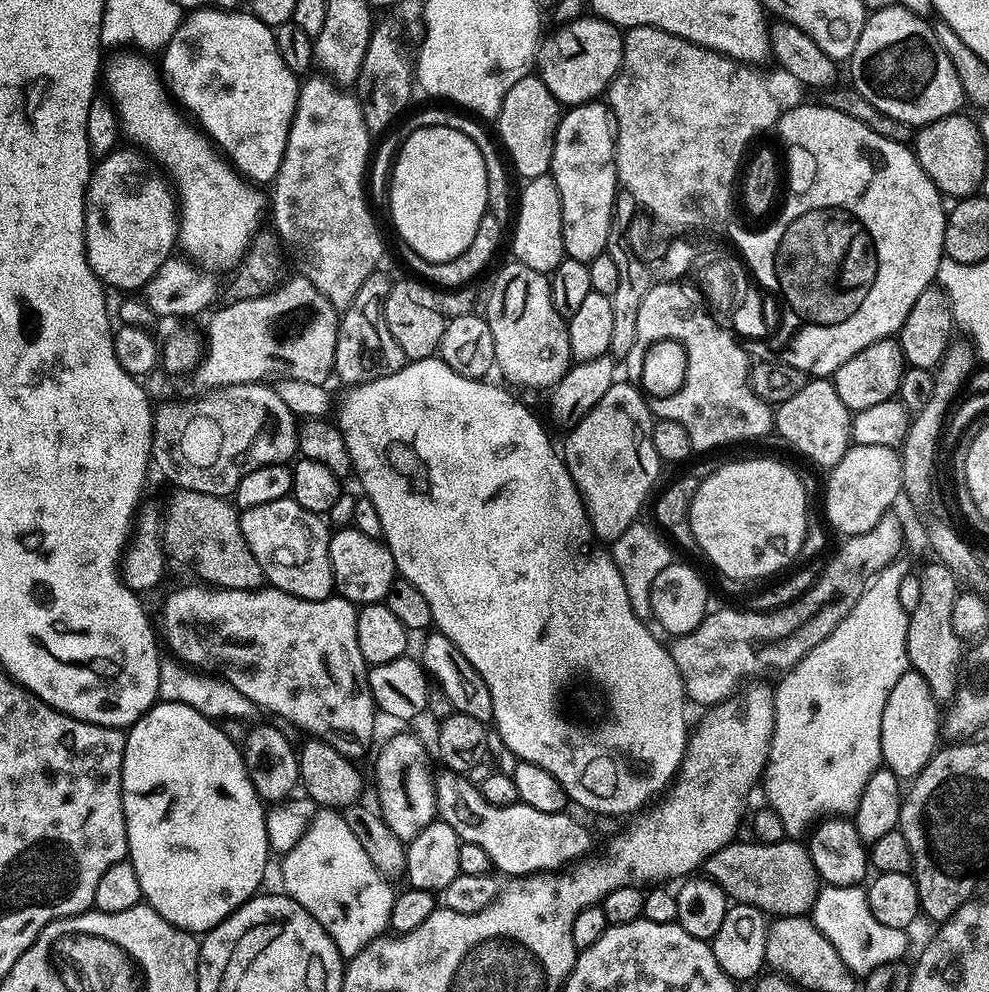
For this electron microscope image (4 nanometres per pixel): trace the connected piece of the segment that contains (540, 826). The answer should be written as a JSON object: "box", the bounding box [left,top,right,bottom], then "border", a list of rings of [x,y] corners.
{"box":[435,771,592,877],"border":[[[441,771],[441,776],[435,777],[436,786],[436,811],[439,819],[445,820],[460,836],[465,844],[482,846],[486,854],[490,854],[492,863],[497,873],[505,872],[505,877],[531,876],[533,872],[554,872],[565,866],[579,861],[589,855],[592,844],[592,836],[575,820],[568,816],[567,811],[547,812],[546,810],[534,810],[529,804],[511,804],[510,806],[494,806],[482,798],[479,787],[471,784],[467,775],[459,772]]]}

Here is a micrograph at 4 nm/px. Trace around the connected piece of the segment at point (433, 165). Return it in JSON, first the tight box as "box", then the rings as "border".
{"box":[390,127,488,262],"border":[[[442,127],[441,130],[429,130],[429,132],[418,132],[414,136],[413,142],[408,142],[404,147],[404,156],[398,160],[396,167],[396,186],[390,190],[392,197],[392,224],[396,227],[398,235],[404,239],[404,248],[409,252],[417,252],[422,258],[426,258],[430,262],[446,262],[453,260],[462,255],[466,250],[466,246],[470,246],[470,242],[474,242],[474,234],[478,234],[478,222],[482,222],[482,218],[488,212],[488,191],[486,190],[486,165],[482,163],[482,154],[478,154],[478,149],[474,146],[474,142],[470,142],[470,138],[466,138],[466,134],[462,134],[458,130],[450,130]]]}

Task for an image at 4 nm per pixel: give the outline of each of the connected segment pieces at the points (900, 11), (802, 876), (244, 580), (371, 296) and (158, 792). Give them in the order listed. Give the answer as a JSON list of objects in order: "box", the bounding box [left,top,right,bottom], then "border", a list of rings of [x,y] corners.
[{"box":[851,2,966,126],"border":[[[896,2],[865,19],[851,64],[851,87],[882,114],[898,118],[898,122],[923,126],[938,118],[955,116],[961,111],[960,103],[966,100],[954,63],[939,45],[933,25]]]},{"box":[702,838,822,918],"border":[[[785,838],[773,844],[733,842],[727,844],[722,850],[710,854],[710,858],[704,861],[702,868],[703,871],[708,871],[705,872],[707,879],[713,880],[725,892],[729,901],[749,904],[772,918],[777,916],[803,916],[811,913],[816,896],[821,890],[822,881],[816,875],[816,867],[810,858],[807,847],[801,841],[799,844],[796,840],[799,839]]]},{"box":[160,489,265,591],"border":[[[175,489],[160,526],[165,555],[192,568],[206,583],[224,589],[256,591],[265,583],[264,571],[242,535],[236,506],[225,497]]]},{"box":[335,270,405,386],"border":[[[377,270],[362,282],[358,294],[354,294],[354,302],[343,309],[340,325],[336,335],[335,379],[340,379],[344,386],[355,386],[374,382],[378,378],[386,378],[405,366],[402,346],[394,342],[394,334],[390,334],[390,326],[384,321],[384,303],[390,294],[393,277],[388,277],[384,270]]]},{"box":[122,702,270,934],"border":[[[157,702],[151,710],[136,721],[126,732],[126,750],[122,762],[122,802],[124,803],[124,817],[126,818],[126,834],[128,835],[127,859],[134,866],[134,874],[138,874],[140,895],[149,906],[166,922],[184,932],[206,934],[230,915],[237,912],[247,900],[252,899],[261,891],[260,883],[264,880],[264,871],[268,868],[270,849],[267,840],[265,816],[266,804],[254,790],[250,774],[244,765],[243,751],[223,732],[217,721],[209,720],[207,716],[198,714],[190,706],[182,706],[178,702]]]}]

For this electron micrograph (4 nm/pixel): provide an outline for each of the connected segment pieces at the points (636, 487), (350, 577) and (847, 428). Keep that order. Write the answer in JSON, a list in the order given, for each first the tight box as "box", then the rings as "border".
[{"box":[562,382,662,542],"border":[[[614,382],[602,398],[567,433],[562,444],[564,465],[575,482],[588,511],[588,525],[600,542],[611,542],[632,524],[637,523],[644,503],[653,495],[652,487],[660,476],[662,462],[654,450],[652,426],[654,417],[644,399],[644,393],[635,384]]]},{"box":[328,526,398,606],"border":[[[349,526],[335,529],[328,537],[328,545],[330,546],[330,566],[332,567],[332,583],[335,591],[357,606],[383,602],[390,586],[398,578],[396,563],[383,539],[375,540],[362,534],[362,530]]]},{"box":[774,378,853,470],"border":[[[812,378],[809,379],[806,386],[802,386],[802,390],[798,390],[798,394],[794,394],[794,398],[786,398],[786,402],[782,402],[774,412],[774,428],[780,436],[792,448],[797,448],[804,456],[809,456],[816,464],[821,464],[824,470],[830,470],[842,458],[842,454],[846,454],[846,450],[853,443],[852,439],[852,418],[853,413],[849,412],[848,407],[842,402],[842,398],[838,398],[838,390],[835,383],[828,378]]]}]

